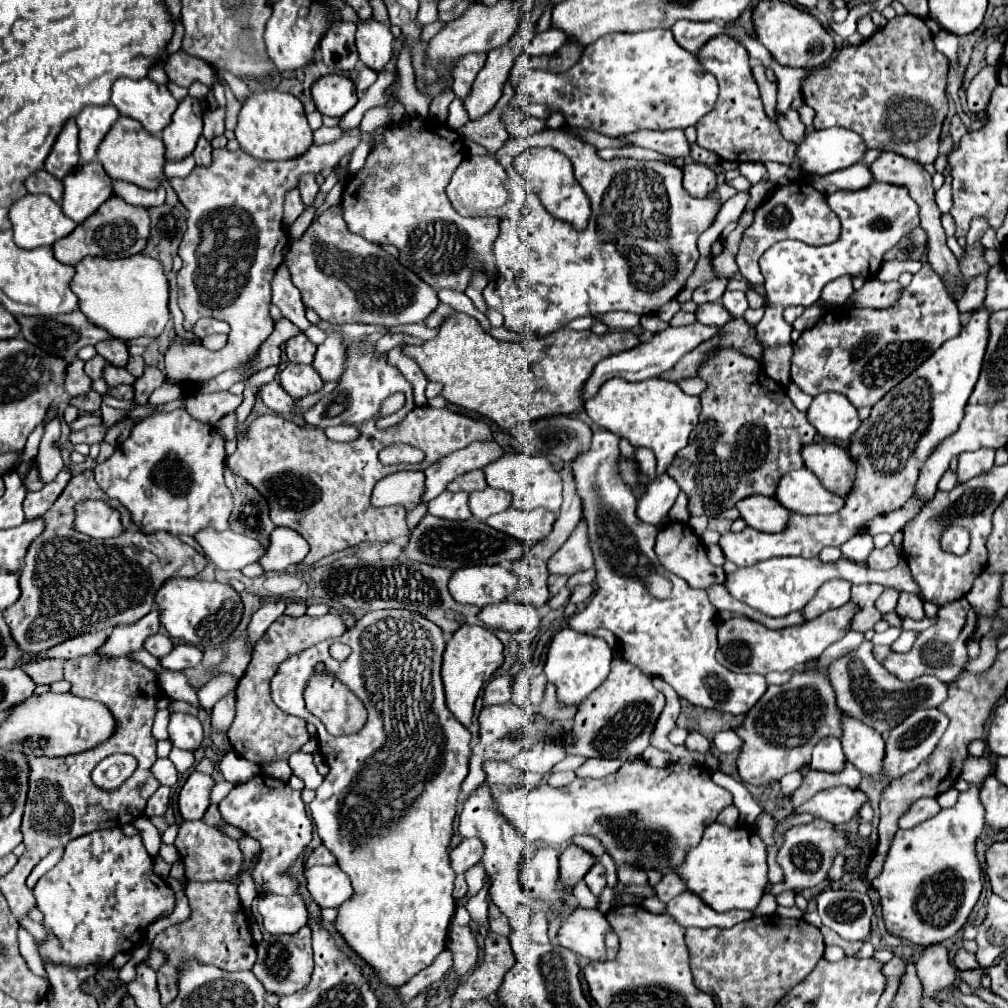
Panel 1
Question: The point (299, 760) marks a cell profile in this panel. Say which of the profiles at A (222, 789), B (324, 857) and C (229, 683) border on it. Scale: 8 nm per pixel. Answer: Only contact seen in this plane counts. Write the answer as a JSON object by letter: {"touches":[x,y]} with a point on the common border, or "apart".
{"A":"apart","B":"apart","C":"apart"}

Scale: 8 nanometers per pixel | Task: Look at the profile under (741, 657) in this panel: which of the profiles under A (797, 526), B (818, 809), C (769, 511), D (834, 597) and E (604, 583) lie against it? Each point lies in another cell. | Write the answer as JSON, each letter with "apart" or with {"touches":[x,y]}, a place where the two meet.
{"A":"apart","B":"apart","C":"apart","D":{"touches":[827,611]},"E":{"touches":[725,666]}}

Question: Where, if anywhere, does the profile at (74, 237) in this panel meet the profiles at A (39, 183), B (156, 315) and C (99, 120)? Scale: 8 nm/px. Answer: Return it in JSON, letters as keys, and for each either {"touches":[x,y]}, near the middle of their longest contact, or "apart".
{"A":"apart","B":{"touches":[106,257]},"C":"apart"}

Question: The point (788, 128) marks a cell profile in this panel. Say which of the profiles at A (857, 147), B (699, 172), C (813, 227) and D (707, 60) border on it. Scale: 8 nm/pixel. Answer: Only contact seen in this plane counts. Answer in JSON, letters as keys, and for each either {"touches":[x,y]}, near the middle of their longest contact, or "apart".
{"A":{"touches":[802,141]},"B":"apart","C":"apart","D":{"touches":[784,137]}}

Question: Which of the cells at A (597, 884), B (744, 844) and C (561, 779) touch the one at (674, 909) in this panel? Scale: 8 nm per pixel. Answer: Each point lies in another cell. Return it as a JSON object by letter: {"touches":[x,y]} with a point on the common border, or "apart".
{"A":"apart","B":{"touches":[714,909]},"C":"apart"}

